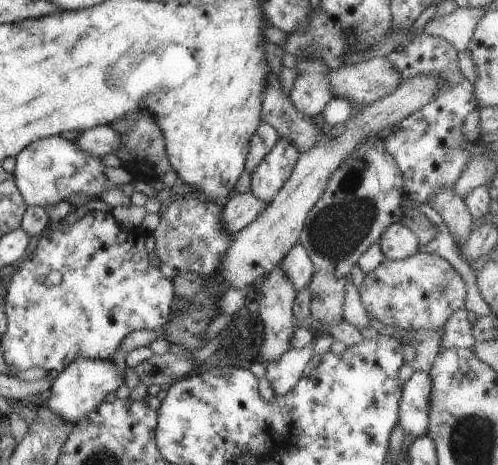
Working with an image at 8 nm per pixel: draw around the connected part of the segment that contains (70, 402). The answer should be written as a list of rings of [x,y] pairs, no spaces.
[[[78,357],[70,365],[59,372],[50,388],[48,409],[56,413],[64,423],[76,425],[80,419],[85,419],[90,411],[94,411],[111,391],[120,389],[126,383],[126,370],[119,371],[113,360],[90,359]]]

